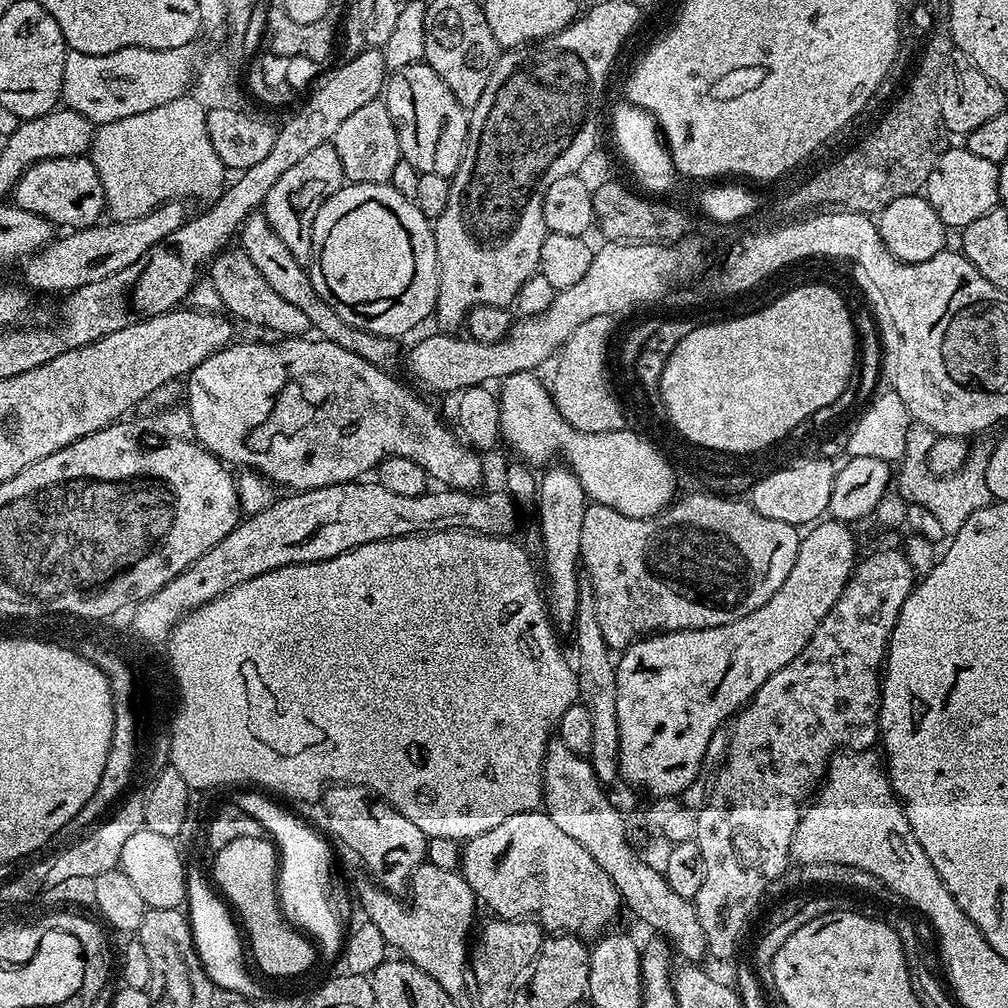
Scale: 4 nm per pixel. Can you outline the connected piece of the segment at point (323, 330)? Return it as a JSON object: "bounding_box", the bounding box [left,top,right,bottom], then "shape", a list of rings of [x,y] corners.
{"bounding_box":[238,211,397,369],"shape":[[[263,211],[251,212],[245,218],[244,225],[240,227],[238,233],[239,240],[239,247],[248,255],[250,262],[258,270],[258,274],[262,274],[262,278],[266,278],[270,290],[274,290],[274,294],[278,294],[278,298],[286,298],[286,302],[290,302],[290,306],[298,306],[298,310],[302,310],[302,314],[306,314],[309,329],[317,337],[333,340],[338,346],[366,358],[366,362],[379,368],[387,369],[392,366],[388,364],[392,364],[396,360],[397,341],[390,336],[358,330],[358,326],[350,326],[350,322],[342,322],[342,318],[338,318],[334,306],[326,303],[318,294],[318,290],[314,290],[309,269],[300,264],[298,258],[294,258],[294,254],[290,254],[290,246],[286,246],[286,242],[282,242],[282,238],[278,238],[274,226],[270,226]]]}

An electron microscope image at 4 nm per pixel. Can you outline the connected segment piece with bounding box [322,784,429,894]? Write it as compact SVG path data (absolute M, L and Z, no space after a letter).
M358 784L325 787L323 804L329 830L372 871L372 876L376 879L373 881L386 892L407 893L412 871L425 863L429 837L418 830L418 826L414 826L410 818L406 818L383 800L373 798L368 789L361 788Z

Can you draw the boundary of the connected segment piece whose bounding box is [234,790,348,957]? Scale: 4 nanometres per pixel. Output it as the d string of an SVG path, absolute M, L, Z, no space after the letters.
M260 790L248 791L252 792L240 792L234 796L234 802L246 810L250 818L258 818L258 822L262 822L265 833L278 849L278 891L284 917L292 923L293 928L299 928L311 939L321 957L339 957L346 939L344 915L348 912L348 896L336 877L331 846L294 813L275 804L271 795Z

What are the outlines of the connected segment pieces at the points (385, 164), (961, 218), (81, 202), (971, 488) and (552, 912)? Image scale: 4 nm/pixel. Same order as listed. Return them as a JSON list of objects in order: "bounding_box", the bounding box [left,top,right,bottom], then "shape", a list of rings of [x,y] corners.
[{"bounding_box":[330,98,402,184],"shape":[[[380,98],[354,110],[354,114],[350,114],[350,118],[338,126],[338,134],[334,134],[330,143],[338,150],[344,179],[349,184],[387,184],[394,174],[394,166],[398,166],[402,158],[398,146],[398,130],[394,130],[390,110]]]},{"bounding_box":[922,146,1000,230],"shape":[[[966,146],[949,147],[936,159],[934,170],[930,170],[930,178],[924,183],[922,192],[930,206],[934,206],[945,229],[962,230],[1000,204],[1000,170],[994,162],[978,158],[978,154],[970,154]]]},{"bounding_box":[14,155,106,230],"shape":[[[87,155],[37,160],[20,175],[14,203],[17,208],[30,210],[30,214],[45,216],[53,226],[61,224],[64,230],[90,228],[101,223],[106,212],[102,179]]]},{"bounding_box":[896,421,992,534],"shape":[[[912,421],[906,430],[906,454],[899,461],[896,484],[898,480],[898,494],[905,503],[927,508],[939,521],[945,534],[955,534],[958,530],[962,530],[970,514],[991,503],[992,499],[986,484],[990,448],[988,444],[982,444],[979,448],[973,447],[960,469],[952,474],[937,475],[931,470],[929,463],[929,454],[937,439],[936,432],[932,431],[930,426]]]},{"bounding_box":[458,810,622,938],"shape":[[[543,810],[514,814],[494,830],[467,841],[460,849],[458,871],[477,901],[485,900],[499,919],[534,917],[548,934],[599,938],[615,925],[616,915],[622,912],[620,892],[610,874],[590,858],[586,846],[574,842],[570,834],[562,834]]]}]

